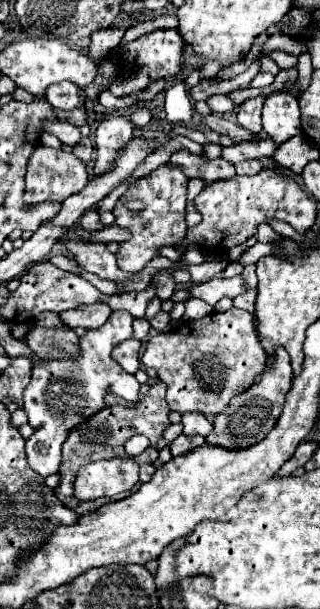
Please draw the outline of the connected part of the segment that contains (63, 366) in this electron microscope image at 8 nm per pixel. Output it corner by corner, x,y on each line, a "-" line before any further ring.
114,311
110,319
94,331
88,331
80,337
82,355
76,361
44,361
32,369
32,379
28,389
24,391
24,411
28,415
28,423
34,429
34,435
26,441
26,455
30,467
48,477
58,473
60,469
60,447
66,441
66,435
82,423
86,415
100,411
104,407
104,395
108,389
112,393
124,397
126,401
136,401
140,383
134,375
126,373
116,361
112,361
112,349
124,339
132,337
132,321
134,317
126,311

